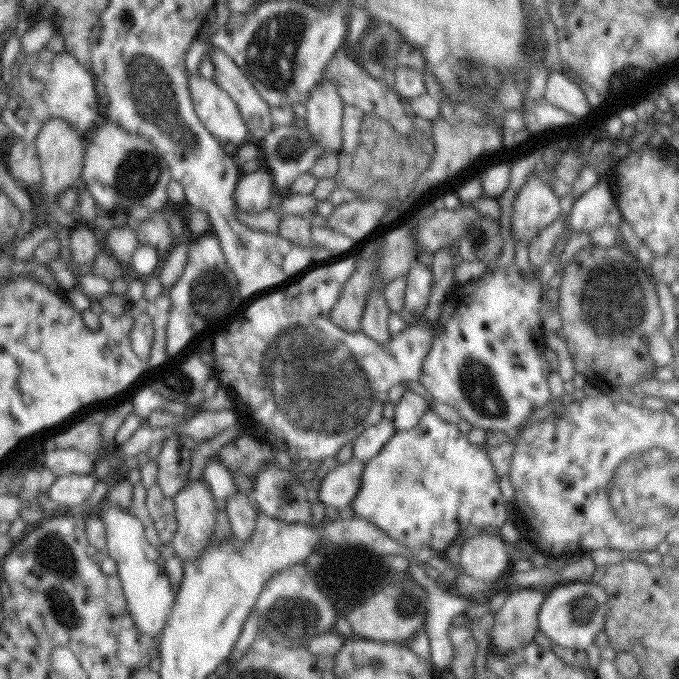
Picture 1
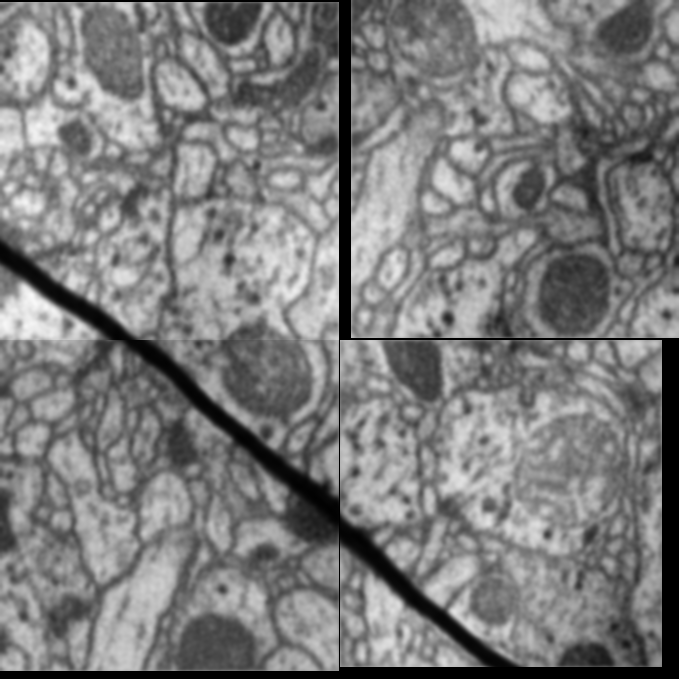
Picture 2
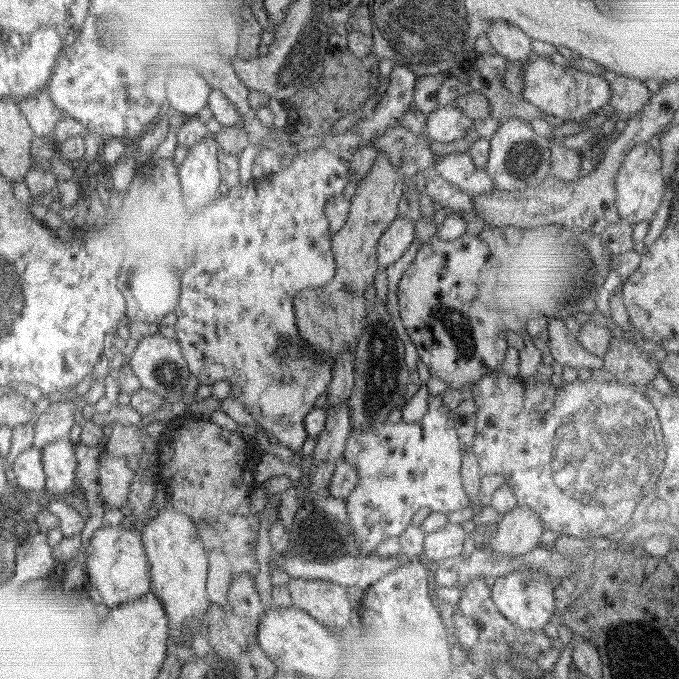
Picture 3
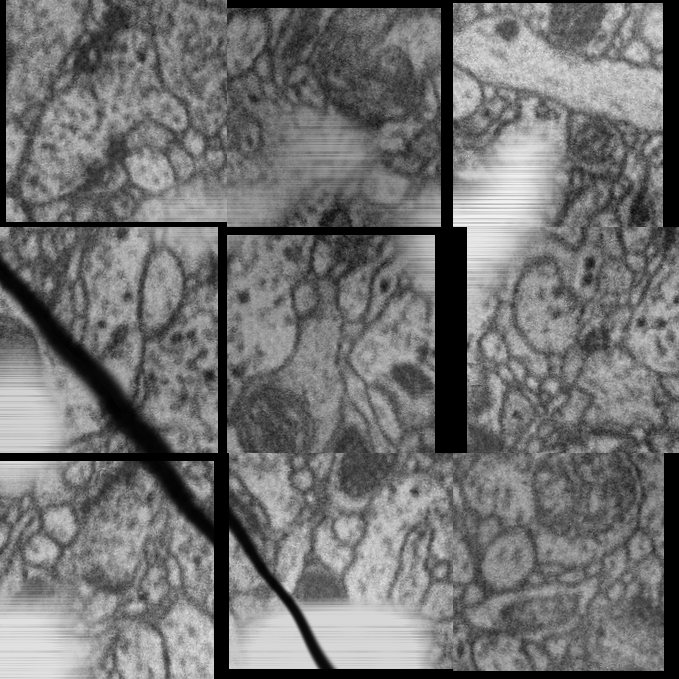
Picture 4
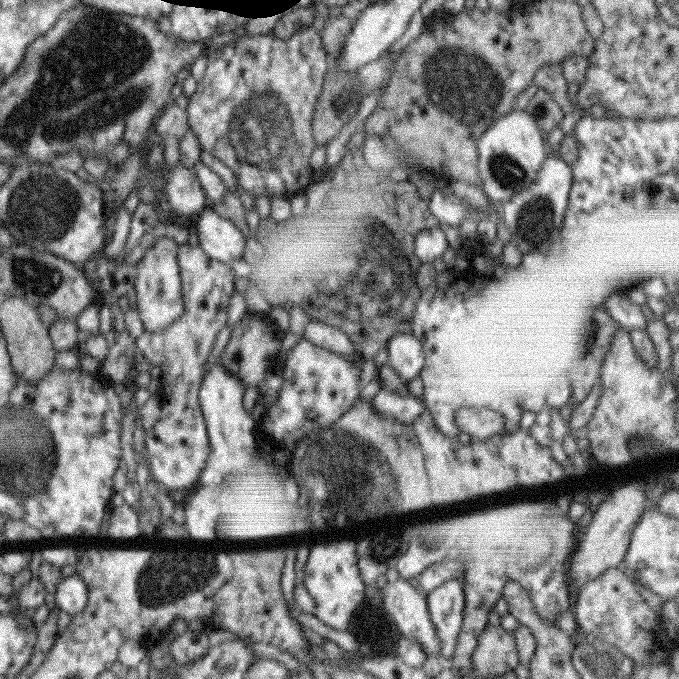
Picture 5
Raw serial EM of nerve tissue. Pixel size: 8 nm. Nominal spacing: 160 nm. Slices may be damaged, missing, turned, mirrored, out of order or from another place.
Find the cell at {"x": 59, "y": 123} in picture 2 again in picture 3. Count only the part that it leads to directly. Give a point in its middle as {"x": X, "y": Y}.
{"x": 43, "y": 115}

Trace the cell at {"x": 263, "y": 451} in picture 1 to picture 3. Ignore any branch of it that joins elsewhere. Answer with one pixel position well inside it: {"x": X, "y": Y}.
{"x": 211, "y": 471}

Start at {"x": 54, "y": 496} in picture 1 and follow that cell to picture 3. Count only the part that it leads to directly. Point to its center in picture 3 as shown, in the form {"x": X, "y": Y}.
{"x": 30, "y": 471}

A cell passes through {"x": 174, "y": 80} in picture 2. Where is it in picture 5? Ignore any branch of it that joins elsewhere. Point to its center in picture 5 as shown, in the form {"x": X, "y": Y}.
{"x": 218, "y": 237}

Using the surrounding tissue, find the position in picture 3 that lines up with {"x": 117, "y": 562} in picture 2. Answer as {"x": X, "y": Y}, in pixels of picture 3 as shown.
{"x": 121, "y": 578}

